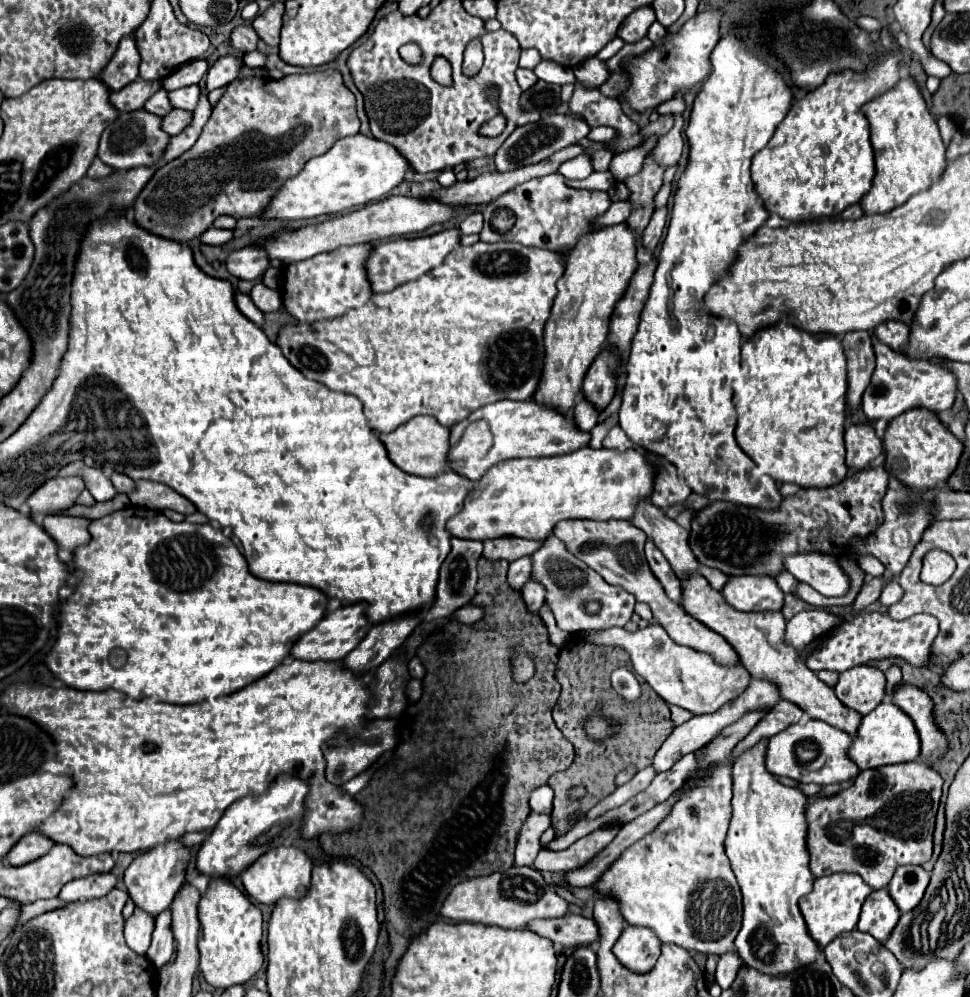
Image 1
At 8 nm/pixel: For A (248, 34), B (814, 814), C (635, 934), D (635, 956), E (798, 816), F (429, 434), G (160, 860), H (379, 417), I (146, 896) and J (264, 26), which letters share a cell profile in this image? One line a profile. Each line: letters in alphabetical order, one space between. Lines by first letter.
A
B
C D
E
F
G I
H
J

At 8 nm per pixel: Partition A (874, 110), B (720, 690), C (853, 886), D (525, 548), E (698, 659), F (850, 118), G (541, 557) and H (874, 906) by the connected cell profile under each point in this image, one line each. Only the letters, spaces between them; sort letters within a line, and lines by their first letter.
A
B E
C
D
F
G
H

